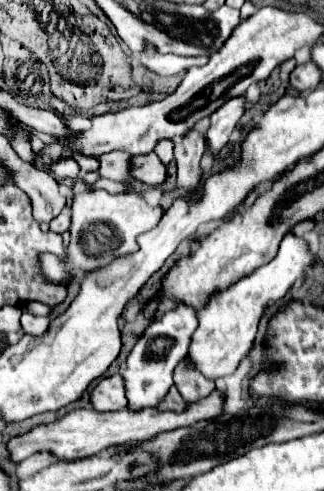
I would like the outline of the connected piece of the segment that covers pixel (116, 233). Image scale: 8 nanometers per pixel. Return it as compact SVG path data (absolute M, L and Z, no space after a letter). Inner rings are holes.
M85 190L77 192L71 200L71 227L69 250L67 258L59 260L53 254L41 256L43 272L49 280L61 282L63 278L71 276L73 268L81 268L83 272L95 270L99 266L109 264L117 256L137 252L135 238L151 228L155 228L163 216L159 206L149 206L139 194L109 194L105 190Z

